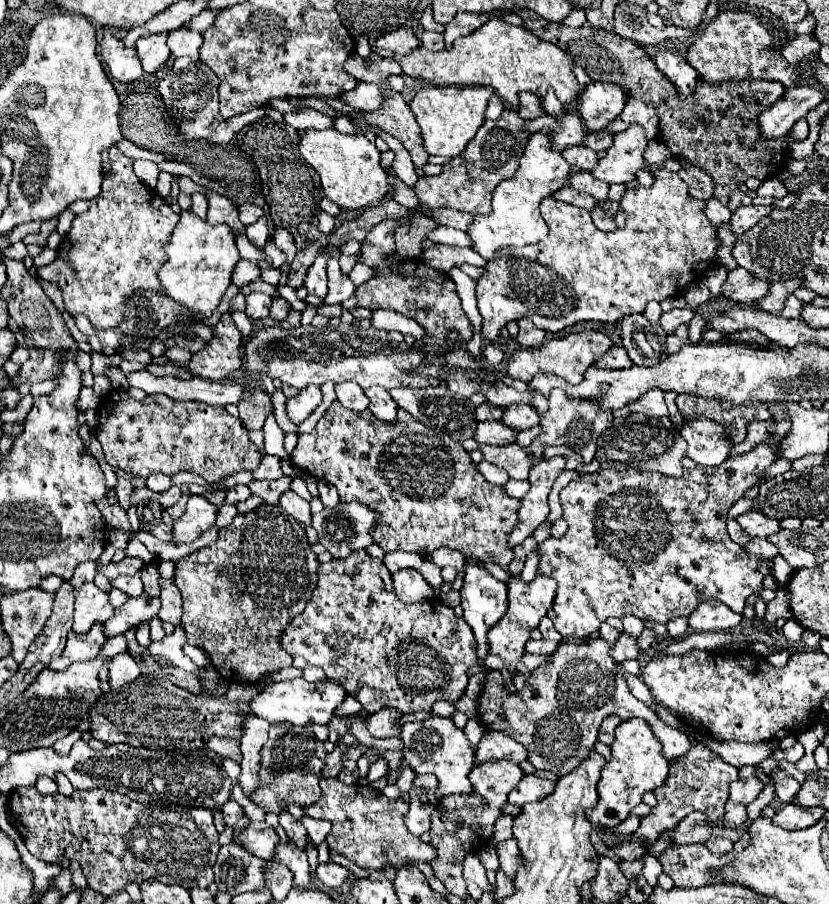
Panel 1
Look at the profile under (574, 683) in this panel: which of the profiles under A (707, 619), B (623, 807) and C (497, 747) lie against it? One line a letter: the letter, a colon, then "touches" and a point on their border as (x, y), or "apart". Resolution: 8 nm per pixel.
A: apart
B: touches (652, 731)
C: touches (511, 738)

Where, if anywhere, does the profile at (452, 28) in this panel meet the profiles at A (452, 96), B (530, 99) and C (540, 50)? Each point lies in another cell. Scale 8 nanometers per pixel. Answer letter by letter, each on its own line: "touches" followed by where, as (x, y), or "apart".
A: apart
B: apart
C: touches (468, 34)

